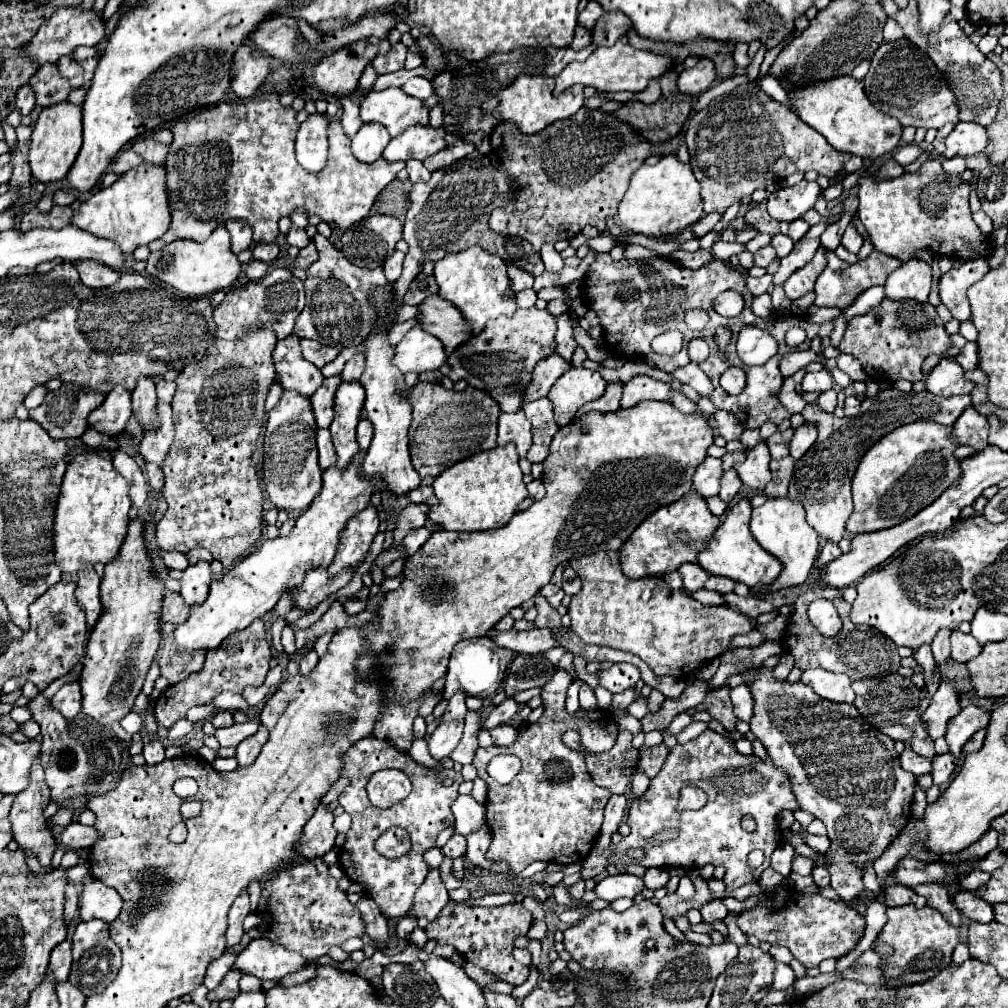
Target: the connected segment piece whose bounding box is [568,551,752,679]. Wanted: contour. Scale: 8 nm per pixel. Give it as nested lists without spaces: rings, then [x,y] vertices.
[[[598,551],[594,555],[586,555],[580,559],[572,559],[570,567],[574,567],[582,579],[582,591],[572,597],[568,607],[568,615],[572,617],[572,631],[584,643],[596,643],[602,647],[620,649],[626,653],[638,655],[656,675],[670,675],[688,679],[692,673],[698,673],[704,663],[728,651],[730,641],[734,635],[746,635],[752,629],[752,623],[746,615],[734,611],[728,605],[722,607],[708,607],[700,605],[692,599],[684,589],[670,589],[664,579],[646,577],[646,579],[628,579],[622,573],[618,551]]]

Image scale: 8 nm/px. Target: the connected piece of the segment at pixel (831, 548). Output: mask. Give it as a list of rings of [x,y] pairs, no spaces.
[[[826,541],[824,547],[822,547],[822,551],[820,551],[820,555],[818,555],[816,565],[822,567],[822,565],[826,565],[828,561],[832,561],[832,559],[836,559],[836,557],[840,557],[840,555],[842,555],[840,547],[838,547],[834,541]]]

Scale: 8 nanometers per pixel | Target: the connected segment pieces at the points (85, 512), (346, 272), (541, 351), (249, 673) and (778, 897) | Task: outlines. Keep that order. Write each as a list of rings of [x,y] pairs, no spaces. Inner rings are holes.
[[[78,453],[68,463],[56,507],[56,563],[62,573],[76,573],[82,563],[108,563],[116,557],[130,523],[128,481],[114,469],[112,455]]]
[[[320,233],[314,235],[316,249],[320,253],[318,261],[310,265],[308,279],[304,281],[306,289],[306,307],[300,313],[294,335],[300,339],[314,339],[322,345],[346,349],[362,343],[364,333],[368,333],[368,325],[372,325],[372,309],[368,309],[368,289],[372,285],[388,283],[384,271],[378,269],[360,269],[352,265],[338,249],[330,245],[326,237]]]
[[[518,307],[512,317],[502,315],[494,321],[488,321],[484,333],[478,333],[464,345],[460,345],[460,349],[456,349],[456,353],[448,357],[440,371],[454,383],[458,379],[466,379],[472,387],[490,393],[498,401],[502,411],[516,413],[522,407],[524,385],[528,383],[528,377],[532,377],[534,365],[540,359],[552,355],[556,349],[554,333],[556,319],[548,311],[540,311],[536,307]]]
[[[256,619],[252,625],[248,625],[248,629],[244,629],[244,633],[232,633],[232,637],[228,637],[224,645],[216,649],[216,653],[208,653],[202,671],[162,691],[162,695],[156,699],[154,709],[152,709],[156,723],[160,727],[170,729],[176,721],[186,717],[186,711],[190,707],[212,703],[214,697],[220,695],[222,691],[242,693],[246,687],[260,687],[270,669],[268,665],[270,657],[272,657],[272,649],[270,649],[270,641],[266,635],[266,625],[262,619]]]
[[[768,867],[760,875],[758,883],[766,895],[766,905],[756,905],[754,909],[744,911],[738,917],[736,923],[744,933],[754,935],[760,941],[790,949],[790,953],[808,969],[820,965],[820,961],[828,957],[840,957],[854,949],[856,941],[864,935],[864,917],[860,913],[840,901],[836,903],[822,895],[800,895],[794,889],[779,891],[777,888],[783,888],[780,879],[782,875],[776,873],[772,867]]]

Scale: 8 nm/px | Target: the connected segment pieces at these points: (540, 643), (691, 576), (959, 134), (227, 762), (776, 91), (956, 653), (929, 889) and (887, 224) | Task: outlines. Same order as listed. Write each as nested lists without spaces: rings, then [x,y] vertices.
[[[490,629],[488,637],[500,645],[500,647],[506,647],[506,649],[512,649],[514,653],[542,653],[542,651],[548,651],[552,647],[556,647],[556,639],[554,635],[548,631],[548,629],[528,629],[528,631],[516,631],[516,629],[510,629],[510,631],[504,631],[504,633],[498,633],[496,629]]]
[[[692,563],[692,565],[680,565],[678,573],[682,575],[682,581],[684,581],[684,589],[688,593],[694,593],[698,589],[704,587],[704,583],[708,581],[708,573],[704,569],[700,569],[698,563]]]
[[[958,123],[944,143],[946,143],[944,157],[954,157],[954,155],[970,157],[984,151],[988,135],[986,129],[980,127],[978,123]]]
[[[235,757],[217,758],[211,765],[218,772],[230,772],[238,767],[238,762]]]
[[[765,75],[759,82],[760,88],[776,101],[791,106],[788,93],[780,86],[779,81],[771,75]]]
[[[954,631],[950,635],[950,645],[952,645],[952,659],[958,663],[968,663],[982,651],[978,641],[972,635],[964,635],[962,631]]]
[[[922,883],[922,885],[916,885],[914,891],[918,895],[924,895],[928,905],[938,909],[946,921],[950,921],[952,925],[960,925],[960,911],[956,909],[954,901],[950,899],[950,895],[942,883]]]
[[[930,159],[916,173],[904,173],[902,177],[896,179],[880,179],[880,181],[874,177],[860,179],[858,219],[864,225],[866,233],[870,235],[876,251],[892,255],[904,263],[914,259],[918,251],[924,249],[928,249],[928,253],[932,255],[954,255],[960,259],[976,259],[990,253],[990,243],[986,247],[984,235],[972,221],[972,213],[968,207],[968,189],[970,185],[962,181],[960,175],[948,175],[938,159]]]

